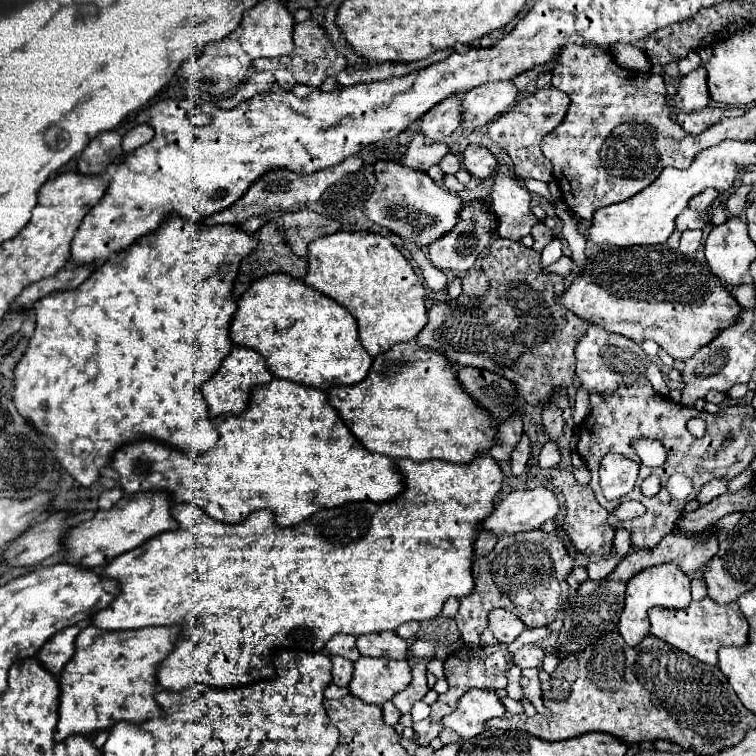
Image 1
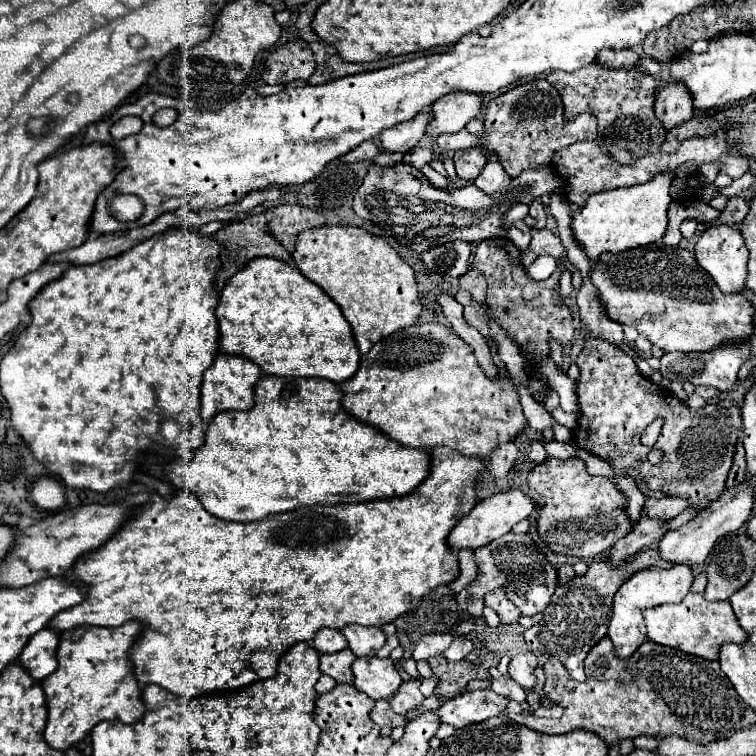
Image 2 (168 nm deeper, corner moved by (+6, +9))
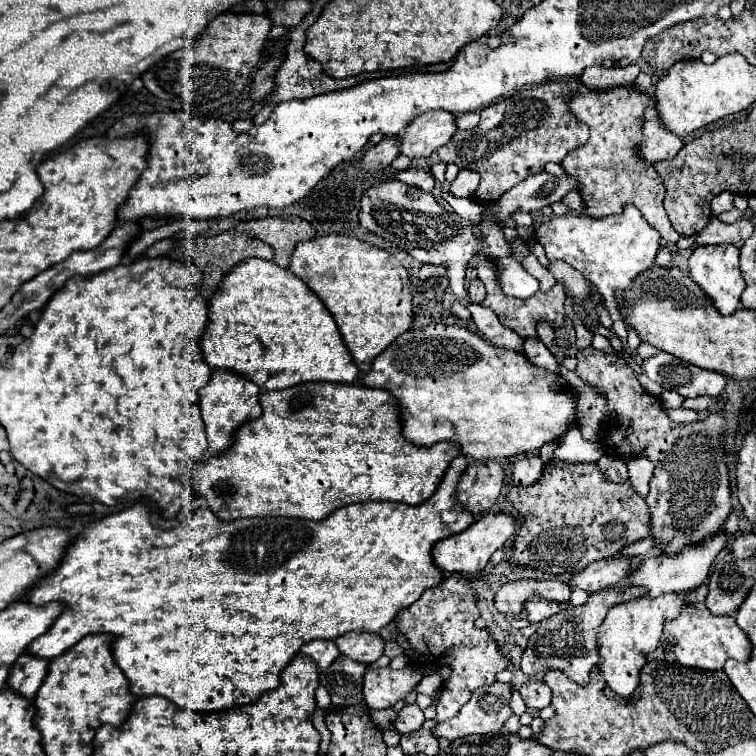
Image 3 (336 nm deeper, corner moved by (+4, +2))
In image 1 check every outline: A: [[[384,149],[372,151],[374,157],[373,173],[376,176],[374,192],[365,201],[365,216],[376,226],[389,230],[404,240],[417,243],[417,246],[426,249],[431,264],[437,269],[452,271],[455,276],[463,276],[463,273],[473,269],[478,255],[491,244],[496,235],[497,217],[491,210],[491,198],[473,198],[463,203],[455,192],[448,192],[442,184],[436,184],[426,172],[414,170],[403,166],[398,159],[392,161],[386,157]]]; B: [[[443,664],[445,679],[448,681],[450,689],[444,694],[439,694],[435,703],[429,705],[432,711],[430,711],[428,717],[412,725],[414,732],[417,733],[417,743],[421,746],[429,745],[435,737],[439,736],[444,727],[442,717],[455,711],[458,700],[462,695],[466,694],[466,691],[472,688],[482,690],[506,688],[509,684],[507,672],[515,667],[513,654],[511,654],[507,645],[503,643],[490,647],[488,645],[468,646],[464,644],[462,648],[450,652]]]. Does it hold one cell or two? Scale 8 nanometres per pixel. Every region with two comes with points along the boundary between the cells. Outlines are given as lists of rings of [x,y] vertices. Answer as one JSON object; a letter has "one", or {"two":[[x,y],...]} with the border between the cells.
{"A":{"two":[[465,203],[458,212],[457,220],[451,228],[425,248]]},"B":"one"}

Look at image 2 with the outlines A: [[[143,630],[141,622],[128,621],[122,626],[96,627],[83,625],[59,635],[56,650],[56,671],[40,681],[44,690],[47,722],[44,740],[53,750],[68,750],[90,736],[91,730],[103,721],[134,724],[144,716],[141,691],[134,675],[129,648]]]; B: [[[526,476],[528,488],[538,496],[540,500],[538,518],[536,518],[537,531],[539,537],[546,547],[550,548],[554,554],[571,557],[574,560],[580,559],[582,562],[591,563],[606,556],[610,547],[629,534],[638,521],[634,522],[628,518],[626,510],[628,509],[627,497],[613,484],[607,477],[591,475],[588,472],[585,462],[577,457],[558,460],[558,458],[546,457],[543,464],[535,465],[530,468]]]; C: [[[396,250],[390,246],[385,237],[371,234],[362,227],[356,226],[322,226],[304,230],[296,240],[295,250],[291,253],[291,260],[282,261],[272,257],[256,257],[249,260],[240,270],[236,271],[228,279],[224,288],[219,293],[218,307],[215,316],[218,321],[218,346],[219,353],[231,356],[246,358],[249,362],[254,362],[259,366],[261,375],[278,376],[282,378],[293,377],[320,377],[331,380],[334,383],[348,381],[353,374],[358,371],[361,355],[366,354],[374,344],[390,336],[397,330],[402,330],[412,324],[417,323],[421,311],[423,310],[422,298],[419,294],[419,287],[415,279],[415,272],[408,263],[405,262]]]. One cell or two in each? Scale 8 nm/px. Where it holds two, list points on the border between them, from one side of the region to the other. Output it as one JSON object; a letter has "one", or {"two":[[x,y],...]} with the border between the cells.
{"A":"one","B":"one","C":{"two":[[291,259],[291,262],[338,306],[350,327],[355,346],[361,354]]}}

